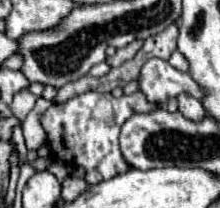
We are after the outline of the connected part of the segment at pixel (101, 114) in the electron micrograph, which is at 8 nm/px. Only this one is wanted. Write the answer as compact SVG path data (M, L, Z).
M139 90L121 98L113 98L111 94L101 92L85 92L81 96L71 98L65 104L59 106L51 104L41 118L41 124L47 132L47 144L51 148L53 158L61 162L71 162L75 166L83 166L87 170L85 180L89 184L97 184L101 180L109 180L117 174L123 174L131 168L123 160L119 150L121 124L133 114L151 112L155 108L157 106L153 106Z

